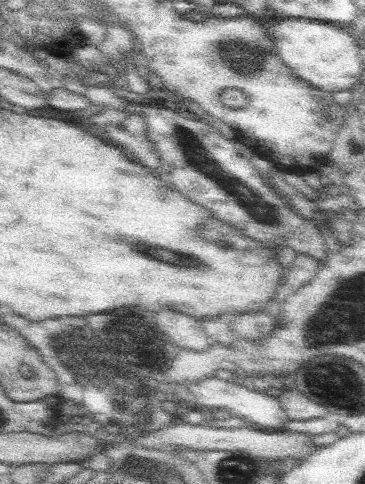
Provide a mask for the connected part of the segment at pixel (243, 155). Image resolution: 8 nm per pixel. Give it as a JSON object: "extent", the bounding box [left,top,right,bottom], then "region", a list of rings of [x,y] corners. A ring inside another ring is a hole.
{"extent":[147,107,329,263],"region":[[[149,107],[147,115],[147,137],[154,143],[155,149],[160,157],[160,166],[157,175],[169,188],[175,187],[180,194],[194,201],[197,205],[209,210],[215,218],[222,222],[230,223],[231,227],[236,227],[243,234],[261,242],[263,245],[273,247],[277,250],[284,246],[292,247],[297,254],[309,254],[321,263],[327,257],[329,250],[317,222],[307,220],[285,200],[271,183],[267,181],[253,164],[253,157],[256,155],[254,149],[241,140],[229,140],[225,138],[219,130],[205,123],[203,119],[189,119],[181,117],[179,113],[167,109]]]}

